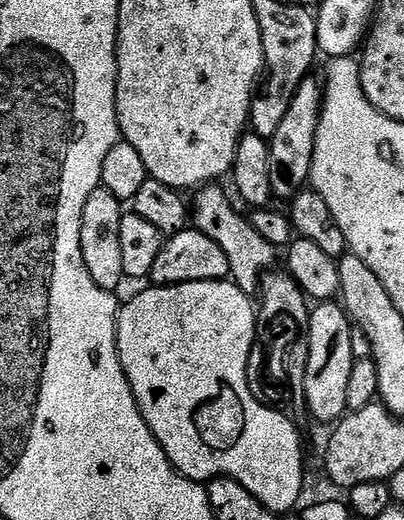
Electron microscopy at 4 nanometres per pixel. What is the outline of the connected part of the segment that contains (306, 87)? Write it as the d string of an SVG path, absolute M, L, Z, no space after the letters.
M305 78L300 89L292 95L290 110L286 110L286 118L282 118L278 130L268 140L270 150L270 186L272 195L277 201L291 201L309 183L314 162L314 146L316 131L320 121L322 107L322 84L319 79Z

